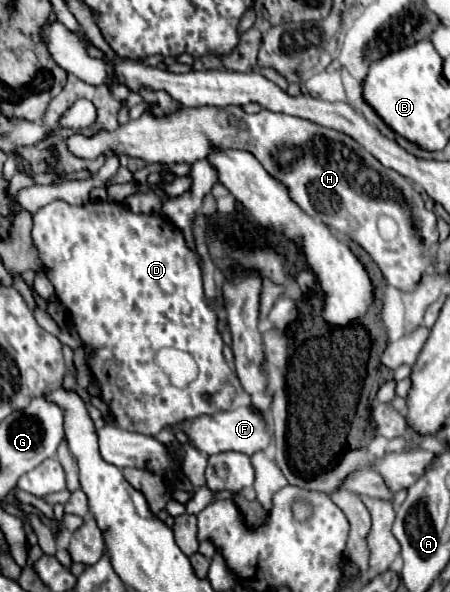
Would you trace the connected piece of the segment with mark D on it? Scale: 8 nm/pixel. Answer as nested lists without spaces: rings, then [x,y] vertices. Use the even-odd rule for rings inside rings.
[[[57,200],[57,202],[51,202],[45,208],[41,208],[37,214],[33,214],[33,242],[35,242],[37,250],[39,250],[41,260],[43,260],[45,274],[51,280],[51,284],[55,286],[55,294],[57,294],[59,302],[71,314],[73,328],[79,332],[83,344],[91,344],[95,348],[95,354],[91,358],[93,378],[101,386],[101,398],[111,408],[111,412],[115,414],[115,418],[117,418],[117,422],[121,424],[123,430],[155,436],[165,426],[175,426],[175,424],[181,424],[185,420],[195,420],[197,416],[203,416],[203,414],[213,414],[213,412],[231,408],[231,402],[235,398],[235,386],[233,386],[235,372],[227,366],[227,362],[225,362],[225,358],[221,354],[223,342],[221,342],[221,336],[217,332],[217,310],[211,308],[209,302],[205,300],[203,282],[201,282],[201,268],[197,264],[195,254],[185,246],[183,234],[169,220],[165,220],[161,214],[151,214],[151,216],[135,214],[125,204],[119,204],[119,202],[87,202],[83,206],[71,206],[71,204],[65,204],[61,200]],[[168,349],[189,352],[195,358],[199,374],[197,374],[197,378],[193,382],[189,382],[189,386],[184,388],[173,386],[169,377],[155,362],[155,359],[160,358],[161,354],[167,354],[168,357]],[[203,394],[213,394],[213,400],[205,402]]]

